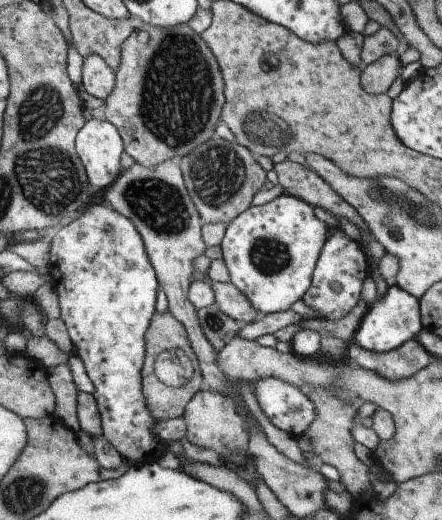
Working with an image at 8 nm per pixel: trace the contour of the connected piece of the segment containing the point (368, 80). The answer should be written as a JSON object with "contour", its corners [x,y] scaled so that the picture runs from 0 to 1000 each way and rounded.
{"contour":[[[898,104],[873,106],[853,121],[819,131],[817,163],[837,181],[878,181],[907,140],[905,110]]]}

